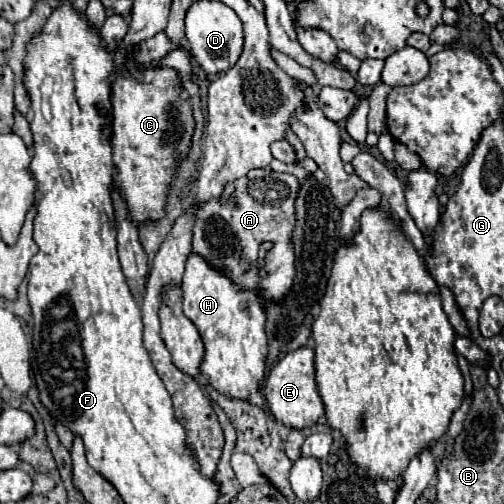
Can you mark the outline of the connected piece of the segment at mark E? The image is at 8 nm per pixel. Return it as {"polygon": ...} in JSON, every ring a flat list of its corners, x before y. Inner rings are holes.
{"polygon":[[300,347,288,353,282,361,278,361,266,379,264,397,276,421,292,429,312,427,324,415,324,405,322,405,322,399,318,395,318,387,314,381,314,349]]}

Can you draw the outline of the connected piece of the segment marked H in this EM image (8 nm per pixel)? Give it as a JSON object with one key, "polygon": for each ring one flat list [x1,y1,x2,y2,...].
{"polygon":[[190,255,186,273,182,277,184,289,184,315,198,327,204,341,204,359,200,371,218,393,230,399,248,401,260,389,266,371,266,315,250,291,240,291,224,273,212,269,200,255]]}

